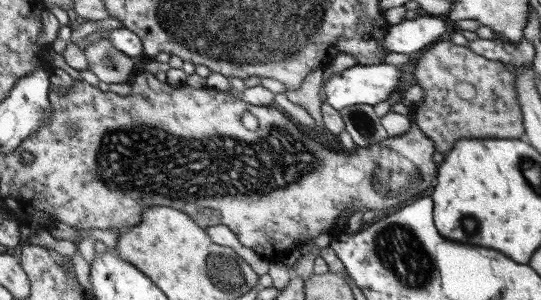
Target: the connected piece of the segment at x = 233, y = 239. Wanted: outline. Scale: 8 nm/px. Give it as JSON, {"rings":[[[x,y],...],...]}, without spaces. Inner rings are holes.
{"rings":[[[209,226],[209,228],[203,228],[203,230],[207,232],[207,236],[209,236],[209,240],[211,240],[213,244],[231,248],[237,256],[241,256],[241,258],[253,268],[255,274],[259,274],[259,276],[261,276],[261,274],[267,274],[269,262],[263,260],[259,254],[255,254],[251,248],[243,246],[243,244],[237,240],[237,236],[235,236],[227,226]]]}

